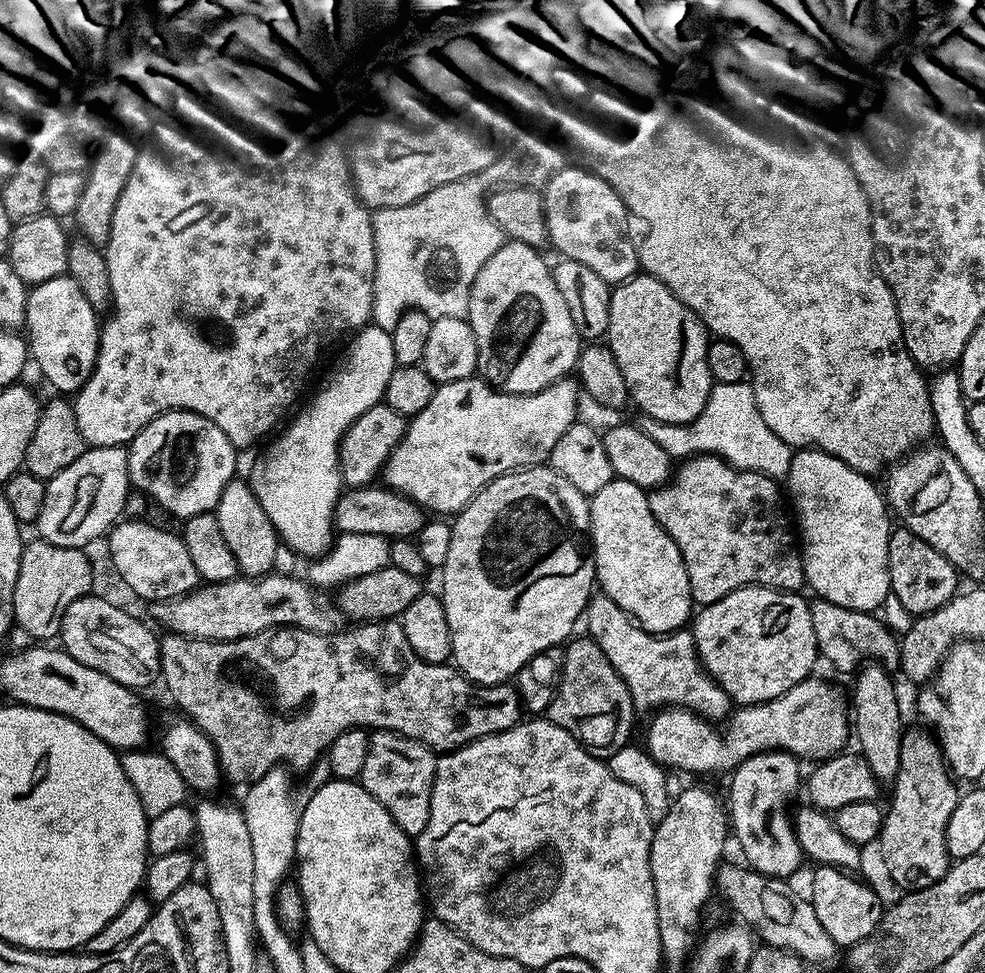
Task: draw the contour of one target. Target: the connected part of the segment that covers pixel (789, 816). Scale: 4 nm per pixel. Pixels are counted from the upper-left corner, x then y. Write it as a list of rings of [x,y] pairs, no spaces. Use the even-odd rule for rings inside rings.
[[[779,750],[759,752],[745,758],[730,776],[732,781],[728,784],[728,800],[726,796],[726,815],[730,821],[730,828],[734,833],[734,840],[740,843],[740,848],[744,851],[745,858],[743,857],[743,859],[746,861],[747,867],[754,872],[761,872],[763,876],[792,878],[792,875],[799,870],[800,863],[805,863],[806,860],[796,837],[794,816],[790,808],[788,812],[788,799],[799,788],[800,791],[802,788],[800,764],[801,761],[790,752],[781,752]]]

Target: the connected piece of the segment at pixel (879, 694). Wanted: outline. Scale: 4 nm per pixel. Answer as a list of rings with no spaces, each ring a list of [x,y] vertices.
[[[868,662],[855,673],[856,689],[850,692],[850,724],[854,729],[854,740],[860,743],[859,755],[870,766],[874,778],[881,782],[895,781],[898,774],[898,766],[902,758],[902,738],[906,731],[906,725],[900,721],[900,696],[896,693],[896,684],[892,681],[893,673],[884,665]]]

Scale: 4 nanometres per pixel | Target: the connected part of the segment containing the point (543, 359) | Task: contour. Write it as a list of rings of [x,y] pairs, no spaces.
[[[508,240],[499,250],[489,258],[486,266],[476,275],[472,283],[470,292],[470,302],[468,303],[467,319],[474,330],[474,338],[478,342],[478,362],[476,363],[479,375],[487,380],[493,388],[510,394],[534,394],[541,392],[546,386],[554,382],[565,379],[575,369],[576,364],[580,361],[580,350],[582,341],[578,330],[574,326],[574,318],[570,318],[570,306],[566,306],[566,298],[562,298],[562,293],[558,291],[558,286],[552,277],[552,269],[549,261],[544,261],[539,251],[530,246],[526,246],[517,240]]]

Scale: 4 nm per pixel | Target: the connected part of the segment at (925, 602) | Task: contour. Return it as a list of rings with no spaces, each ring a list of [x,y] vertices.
[[[897,527],[888,538],[888,573],[892,583],[891,595],[911,614],[923,614],[938,610],[958,591],[958,569],[950,563],[930,542],[922,542],[918,534],[909,528]]]

